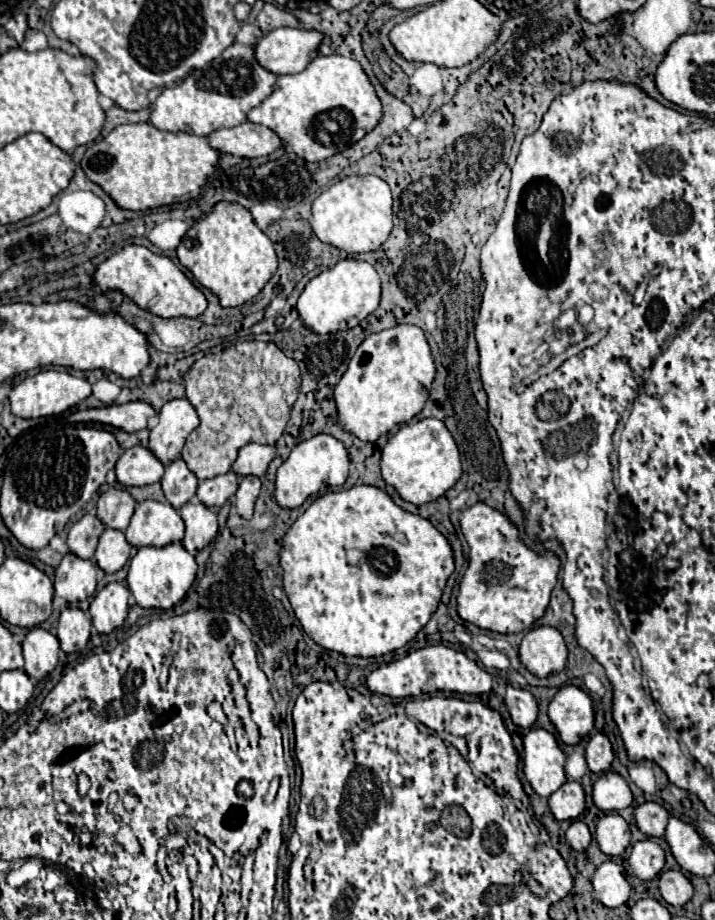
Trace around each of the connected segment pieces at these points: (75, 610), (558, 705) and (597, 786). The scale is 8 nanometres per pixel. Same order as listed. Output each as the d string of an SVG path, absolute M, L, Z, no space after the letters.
M66 607L58 621L58 641L64 653L82 651L90 639L92 621L80 607Z
M564 685L548 705L548 717L566 745L576 745L594 727L592 699L586 691Z
M606 771L596 779L592 787L592 801L606 813L622 811L632 803L632 791L618 773Z

